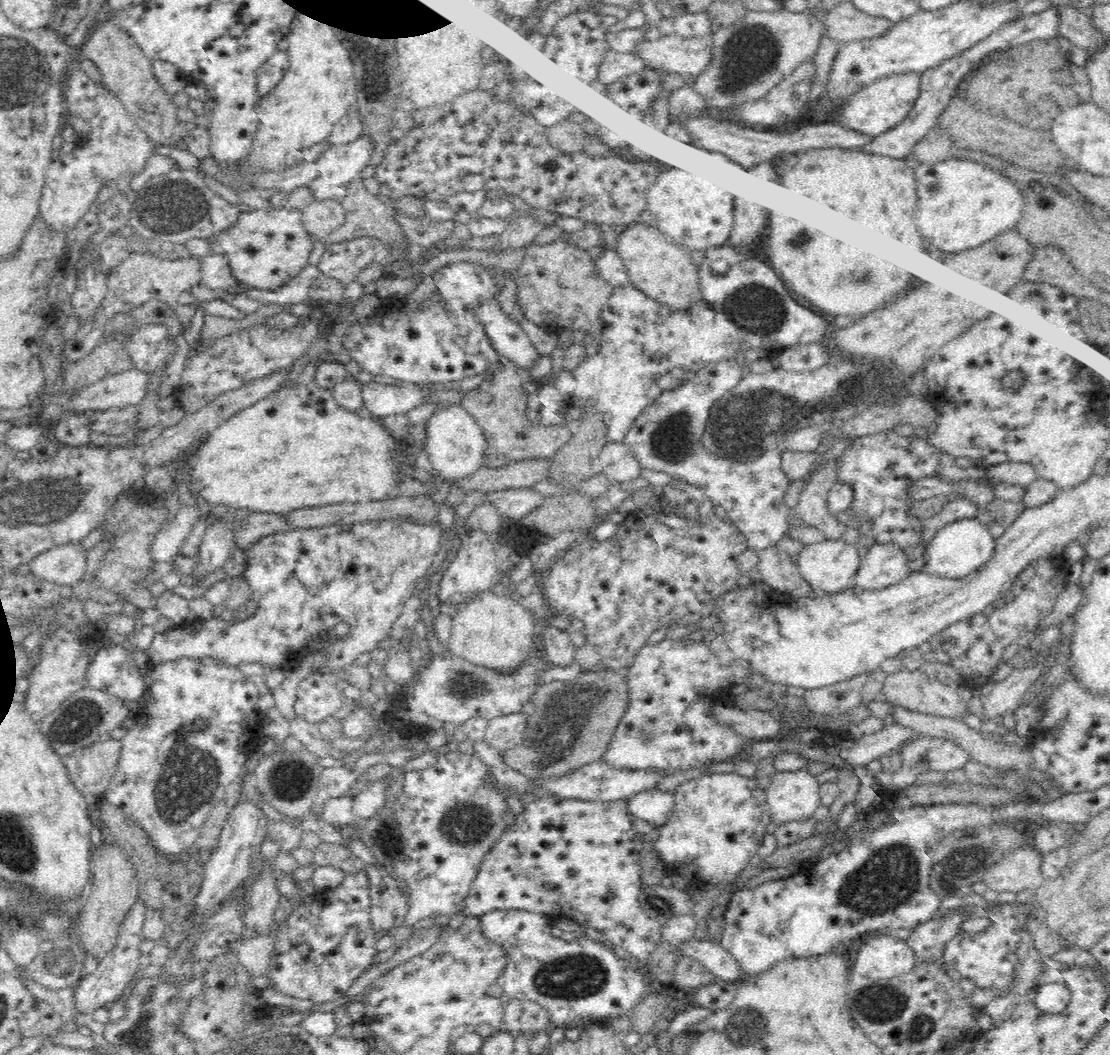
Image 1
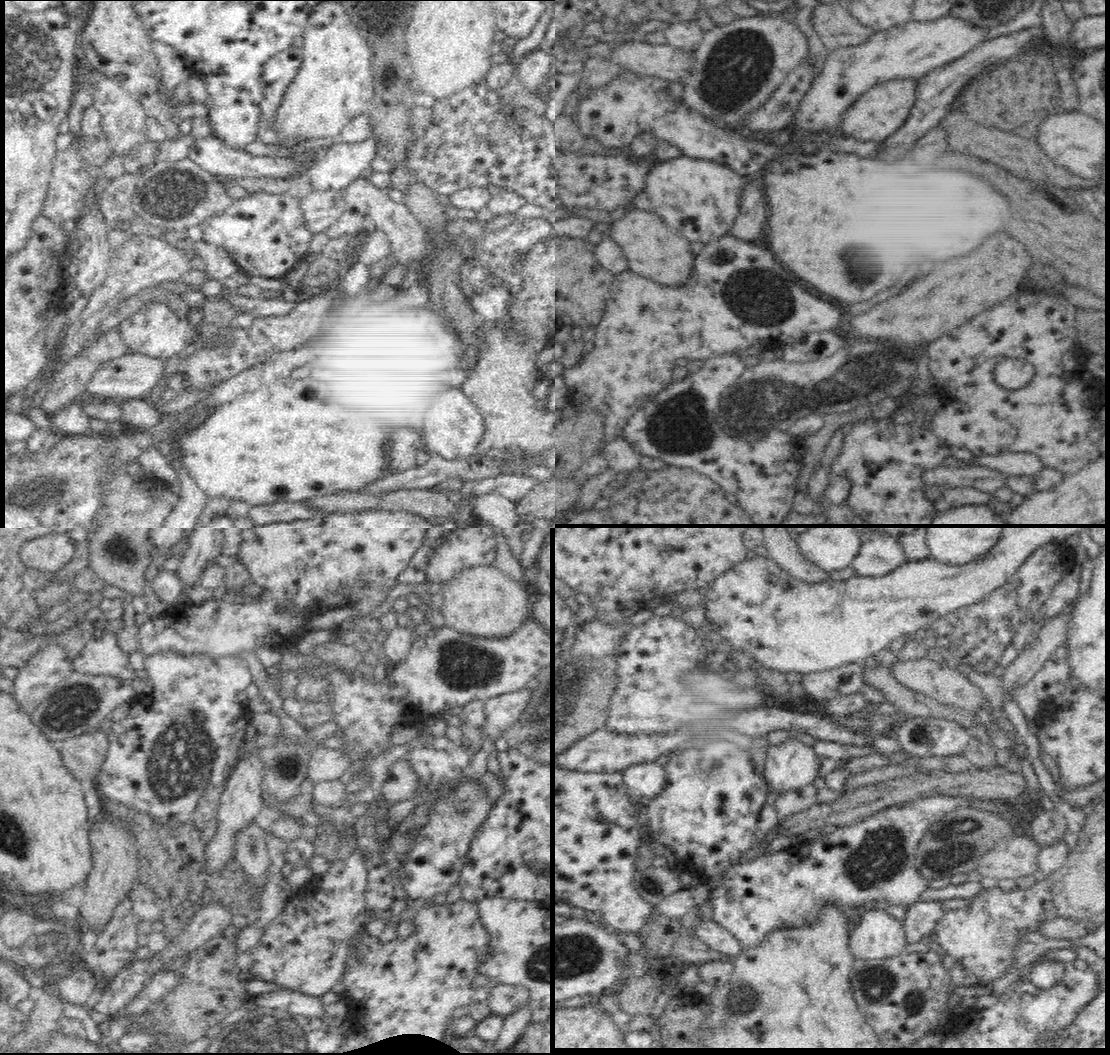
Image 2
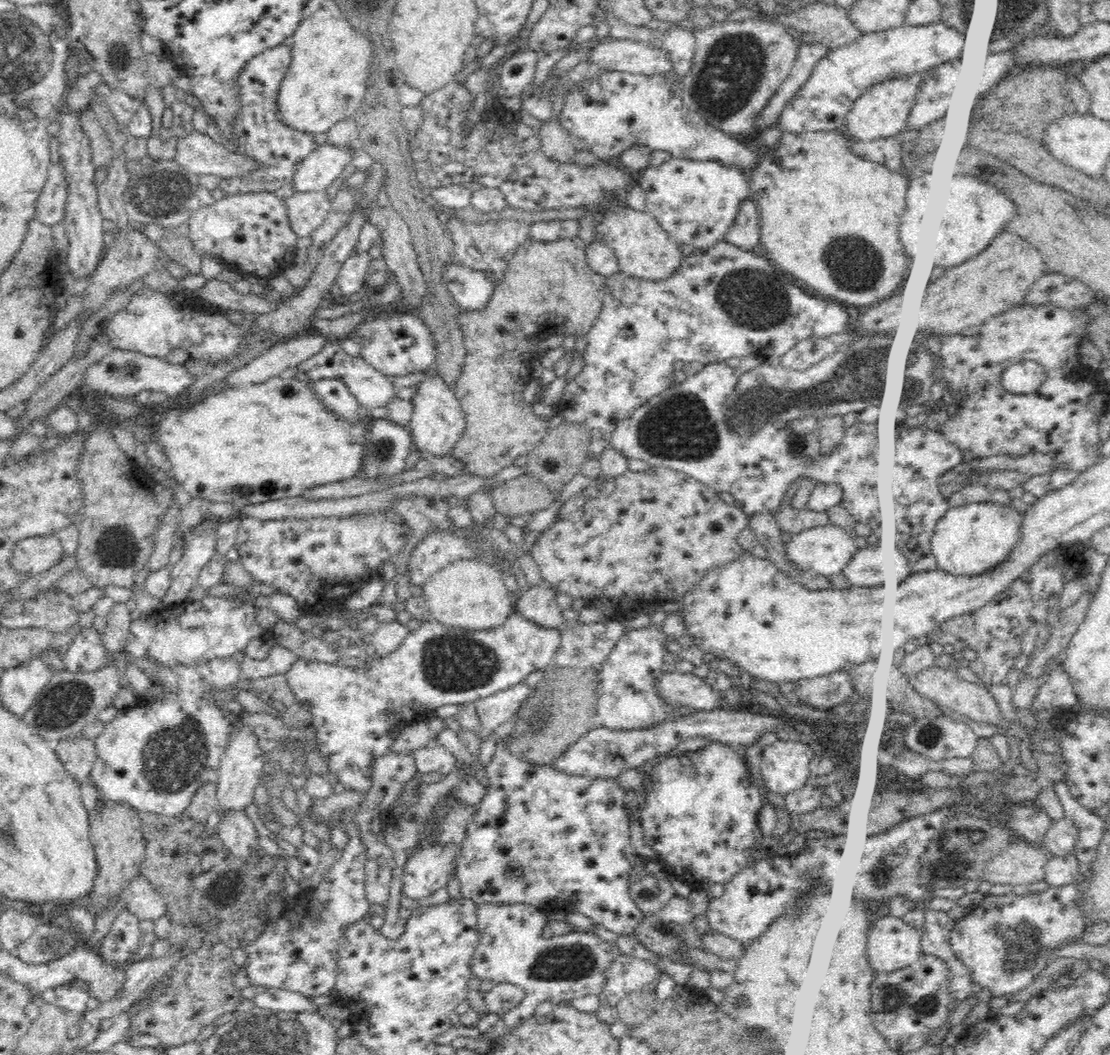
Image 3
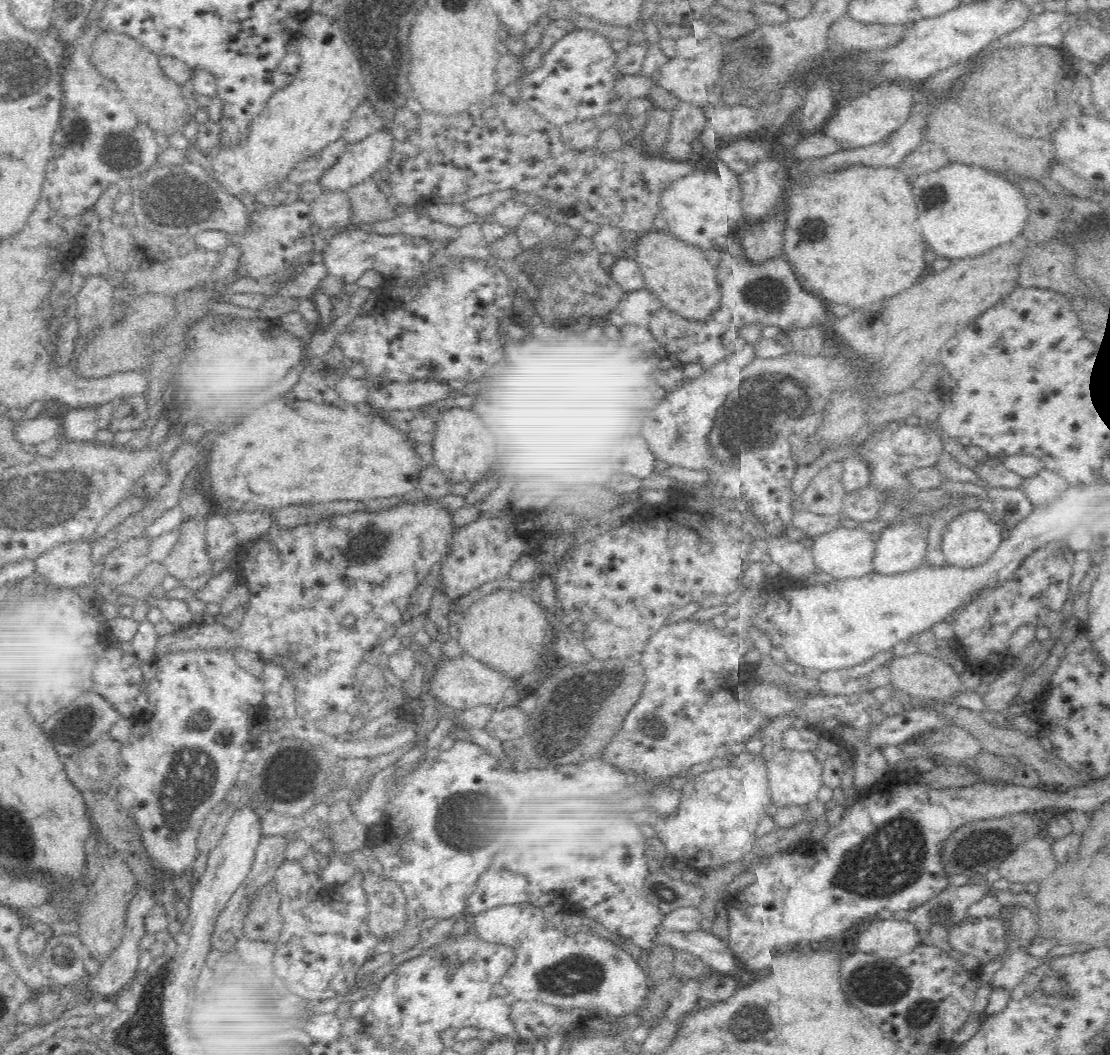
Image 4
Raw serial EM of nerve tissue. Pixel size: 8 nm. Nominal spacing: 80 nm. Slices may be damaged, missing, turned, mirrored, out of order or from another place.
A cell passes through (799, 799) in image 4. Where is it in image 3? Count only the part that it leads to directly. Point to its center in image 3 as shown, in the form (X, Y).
(786, 769)

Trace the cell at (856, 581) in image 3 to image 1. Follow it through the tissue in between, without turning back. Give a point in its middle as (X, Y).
(884, 565)

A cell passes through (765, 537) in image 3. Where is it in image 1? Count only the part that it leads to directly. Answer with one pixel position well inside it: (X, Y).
(782, 575)

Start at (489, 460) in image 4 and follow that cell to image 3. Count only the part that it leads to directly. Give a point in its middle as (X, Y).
(438, 422)

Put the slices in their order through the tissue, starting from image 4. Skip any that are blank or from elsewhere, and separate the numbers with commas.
4, 1, 2, 3

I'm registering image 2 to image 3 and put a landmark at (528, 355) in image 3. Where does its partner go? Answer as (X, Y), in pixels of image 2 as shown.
(539, 357)

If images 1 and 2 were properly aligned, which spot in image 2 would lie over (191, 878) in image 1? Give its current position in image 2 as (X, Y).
(186, 864)

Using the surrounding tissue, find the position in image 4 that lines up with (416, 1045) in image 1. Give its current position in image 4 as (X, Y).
(415, 1045)

